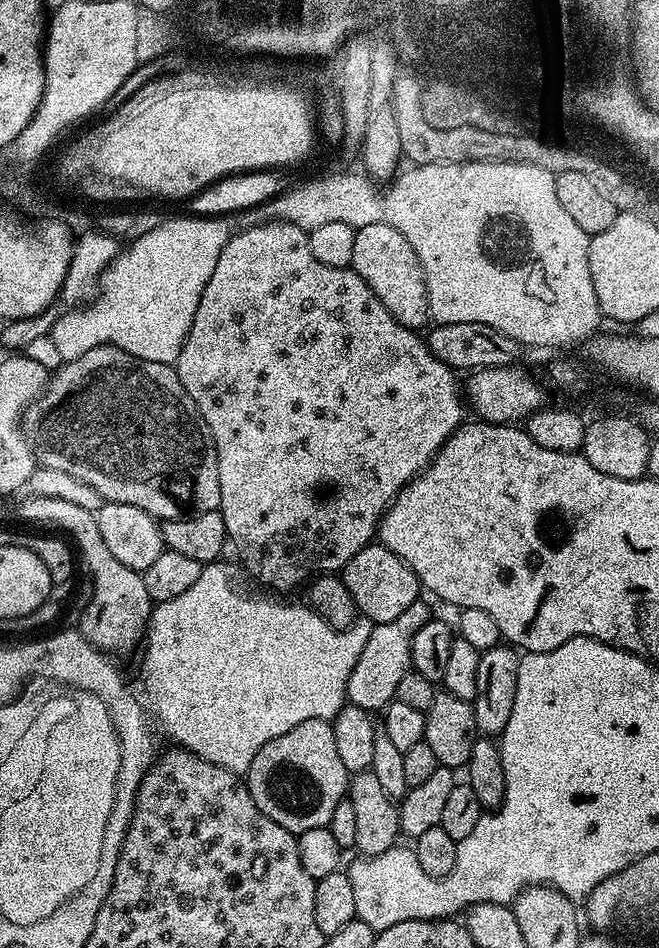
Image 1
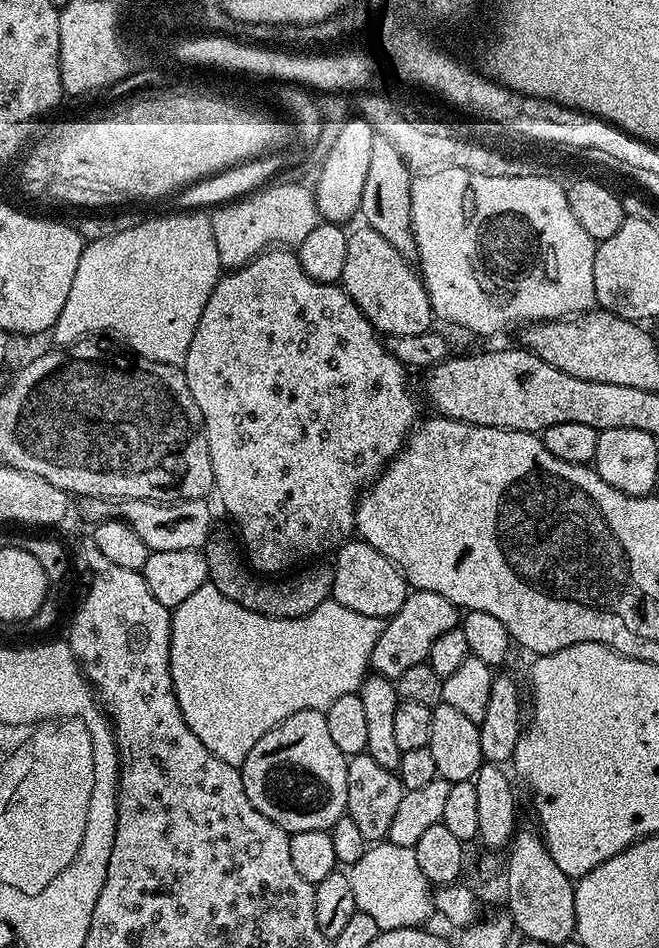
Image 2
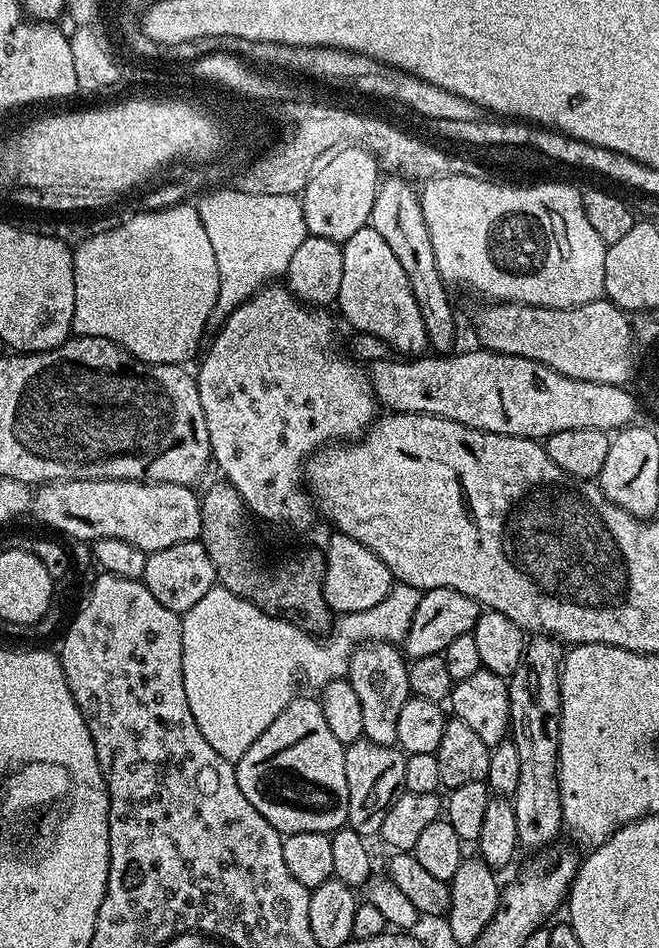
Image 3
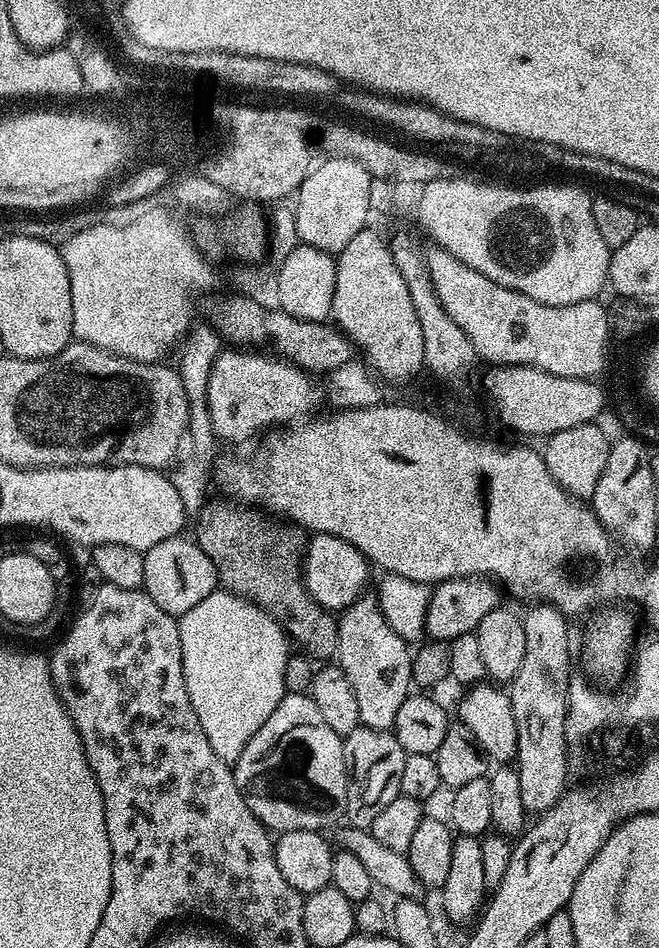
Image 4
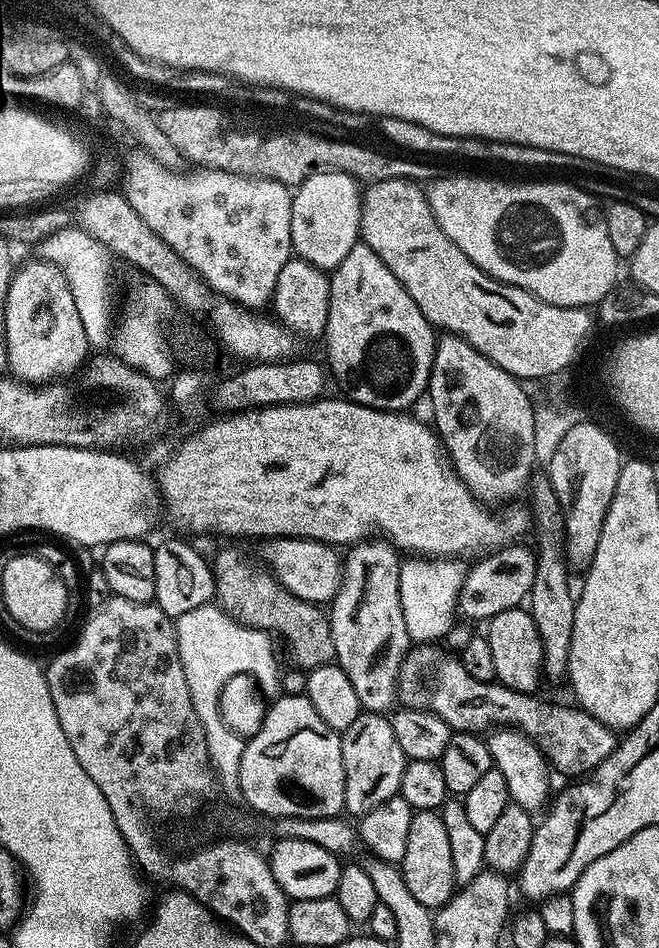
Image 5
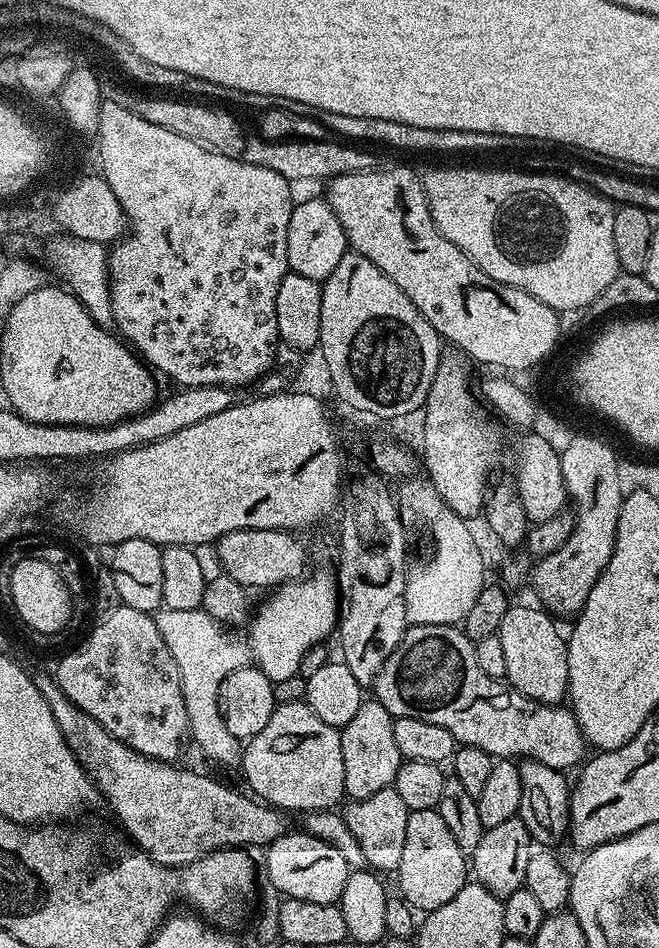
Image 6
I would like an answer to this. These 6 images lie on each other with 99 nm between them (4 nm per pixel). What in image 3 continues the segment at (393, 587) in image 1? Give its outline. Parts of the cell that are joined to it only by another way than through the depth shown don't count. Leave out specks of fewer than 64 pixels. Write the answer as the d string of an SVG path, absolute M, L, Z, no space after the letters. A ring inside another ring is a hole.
M333 531L328 545L323 545L324 553L324 597L333 613L341 614L370 610L386 598L394 585L392 571L362 542L346 534Z

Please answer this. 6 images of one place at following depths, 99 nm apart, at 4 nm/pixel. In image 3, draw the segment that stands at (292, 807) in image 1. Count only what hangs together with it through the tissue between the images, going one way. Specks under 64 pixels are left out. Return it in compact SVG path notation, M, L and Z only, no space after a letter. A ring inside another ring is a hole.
M303 694L297 695L266 726L266 730L242 754L242 758L235 761L236 781L246 794L246 802L274 826L274 830L281 834L293 836L299 832L323 832L331 834L348 823L348 787L346 786L346 762L344 761L345 745L334 738L330 726L326 726L326 717L322 715L319 699Z

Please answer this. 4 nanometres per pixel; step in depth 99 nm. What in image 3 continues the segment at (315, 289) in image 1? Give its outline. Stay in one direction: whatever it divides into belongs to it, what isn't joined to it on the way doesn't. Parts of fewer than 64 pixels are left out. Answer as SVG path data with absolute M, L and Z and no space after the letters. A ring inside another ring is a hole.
M276 286L261 288L260 291L231 309L232 313L225 318L224 325L217 330L212 345L208 349L206 349L207 347L203 349L203 352L205 351L204 357L202 357L203 352L199 357L199 360L201 359L200 369L195 369L194 375L198 386L198 398L202 402L202 414L206 414L206 430L208 431L208 441L212 447L211 459L214 464L220 467L219 475L232 484L234 490L244 499L249 513L257 521L265 520L268 524L277 524L278 527L289 528L292 532L308 532L312 528L312 523L318 520L318 512L306 491L304 481L306 461L313 452L333 442L352 442L363 437L373 421L377 419L378 405L376 393L372 391L371 383L366 379L365 369L355 359L349 358L347 355L345 355L346 357L335 356L332 353L332 343L336 340L336 324L324 313L327 311L316 306L301 304L288 291L287 287L272 287Z

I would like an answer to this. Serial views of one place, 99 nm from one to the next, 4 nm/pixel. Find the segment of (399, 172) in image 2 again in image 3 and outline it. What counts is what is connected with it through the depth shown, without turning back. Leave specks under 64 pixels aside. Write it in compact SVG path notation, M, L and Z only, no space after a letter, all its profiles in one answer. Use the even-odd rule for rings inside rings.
M385 177L377 187L370 226L378 230L378 234L389 243L394 258L398 259L405 271L411 294L418 304L422 322L426 326L429 347L435 353L446 354L453 349L451 346L456 334L456 320L446 290L445 277L438 270L437 259L434 258L434 246L430 240L425 216L422 214L419 195L411 188L411 183L403 177Z

